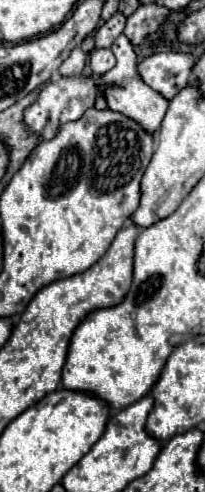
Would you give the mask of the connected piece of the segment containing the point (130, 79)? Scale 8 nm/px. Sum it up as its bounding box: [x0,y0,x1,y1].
[103,35,169,133]

